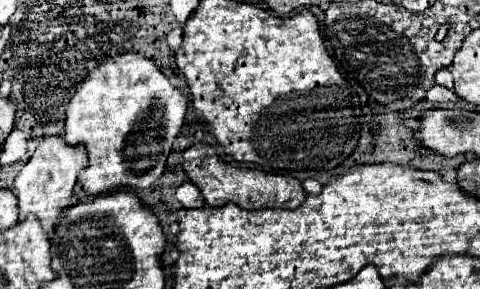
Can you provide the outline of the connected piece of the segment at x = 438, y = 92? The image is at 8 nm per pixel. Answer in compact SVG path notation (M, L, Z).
M432 86L430 90L428 90L428 96L426 96L426 100L428 102L438 102L438 104L456 104L460 98L452 92L452 90L448 90L448 88L442 88L442 86Z

